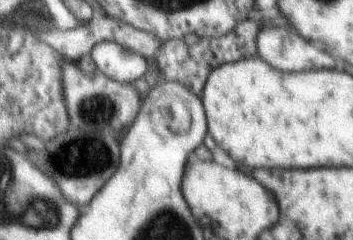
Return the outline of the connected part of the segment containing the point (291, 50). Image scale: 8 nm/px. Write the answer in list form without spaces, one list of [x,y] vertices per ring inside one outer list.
[[[262,26],[256,34],[256,56],[282,72],[332,68],[332,58],[302,40],[296,32],[278,26]]]

